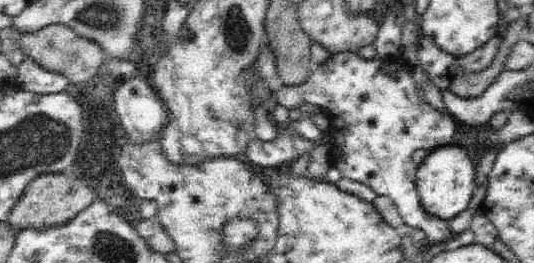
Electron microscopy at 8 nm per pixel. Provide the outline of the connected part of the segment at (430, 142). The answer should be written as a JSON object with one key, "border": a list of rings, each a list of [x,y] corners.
{"border":[[[341,51],[331,54],[330,58],[324,64],[313,66],[309,78],[296,86],[283,86],[276,90],[278,105],[282,105],[289,110],[299,108],[302,102],[315,104],[321,109],[328,110],[333,120],[340,119],[344,125],[340,131],[332,133],[334,137],[334,165],[338,167],[342,177],[350,177],[364,183],[372,188],[378,196],[388,196],[397,205],[398,213],[402,216],[404,223],[409,227],[418,227],[426,233],[426,242],[436,243],[444,242],[444,239],[456,237],[450,229],[449,220],[443,220],[431,213],[428,213],[416,189],[417,167],[412,162],[412,153],[416,150],[433,150],[438,146],[449,145],[452,136],[459,129],[456,119],[449,113],[440,113],[428,104],[426,98],[418,94],[418,88],[414,84],[414,78],[410,75],[408,67],[391,67],[387,60],[373,58],[371,61],[362,58],[359,52]]]}

